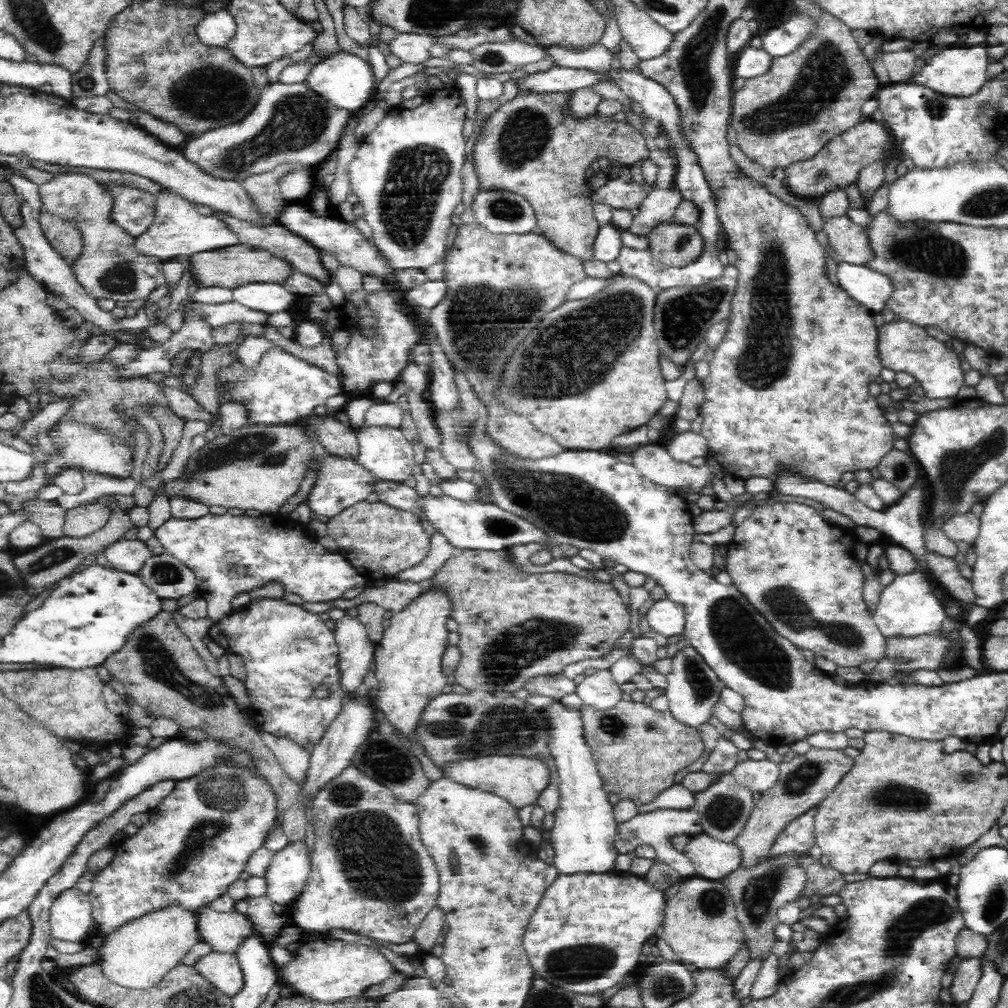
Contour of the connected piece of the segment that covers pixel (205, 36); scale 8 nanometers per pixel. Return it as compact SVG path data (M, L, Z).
M224 8L204 12L194 27L194 34L198 44L210 48L224 48L225 42L234 33L235 22Z

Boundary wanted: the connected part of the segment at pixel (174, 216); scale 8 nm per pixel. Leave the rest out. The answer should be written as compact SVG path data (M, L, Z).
M173 191L159 197L157 216L152 226L138 236L138 249L148 256L158 256L163 261L183 259L187 256L200 253L220 250L240 244L240 237L236 231L228 227L228 223L218 215L201 216L194 211L193 204L180 199Z

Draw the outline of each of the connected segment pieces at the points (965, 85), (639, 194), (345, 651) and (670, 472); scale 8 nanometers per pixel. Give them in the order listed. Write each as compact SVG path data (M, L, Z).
M986 40L972 46L943 46L939 53L927 61L913 82L930 88L930 91L934 91L944 99L974 99L987 84L988 46Z
M609 178L605 185L591 193L590 203L592 207L607 206L629 211L639 208L650 189L647 185L641 188L630 179L625 182L622 178Z
M348 612L336 621L333 634L340 649L338 667L342 671L345 690L347 694L360 691L364 672L369 670L377 645L371 640L360 618L357 615L351 616Z
M645 442L644 446L630 452L630 464L646 478L665 487L682 488L699 492L710 482L712 470L708 464L700 467L689 463L678 464L670 458L665 447L658 443Z

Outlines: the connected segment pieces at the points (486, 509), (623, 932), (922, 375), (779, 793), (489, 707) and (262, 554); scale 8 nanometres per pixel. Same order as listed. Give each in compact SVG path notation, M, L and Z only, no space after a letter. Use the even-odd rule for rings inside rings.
M382 477L373 478L373 491L378 494L378 500L429 522L435 532L442 533L444 539L459 551L496 551L510 549L520 544L549 540L548 536L534 528L527 520L502 510L490 501L478 500L467 503L444 492L439 495L432 495L429 490L427 493L422 493L416 487L412 488L404 483L386 480Z
M614 872L610 874L559 874L558 878L546 890L546 894L542 896L540 904L537 906L534 914L531 916L530 922L524 934L523 945L528 953L530 964L538 977L543 978L557 987L565 988L573 993L586 994L593 992L610 991L627 983L633 975L633 970L640 964L638 956L642 951L646 950L646 946L654 939L655 930L658 924L662 923L664 914L664 894L654 890L644 878L634 876L629 872Z
M897 321L894 324L884 324L878 329L880 359L885 367L895 372L907 372L920 382L924 389L923 398L942 400L957 396L961 386L964 386L964 372L960 368L957 355L928 335L923 328L909 322Z
M810 747L805 753L795 755L789 762L779 764L780 778L774 788L761 793L760 800L750 814L746 829L733 841L742 849L742 867L748 868L762 862L774 837L798 816L816 808L834 792L834 788L856 764L856 757L848 756L845 749L819 749Z
M490 692L440 694L426 706L418 733L426 754L438 767L447 760L488 754L524 756L543 763L554 761L550 751L550 740L554 738L550 711L534 706L528 698Z
M210 511L191 519L170 517L155 531L156 539L166 553L176 556L196 578L198 598L207 602L207 617L214 623L229 618L233 614L233 602L238 597L248 595L268 584L278 584L285 594L296 594L304 602L328 602L343 596L343 593L357 585L364 585L362 579L348 561L338 551L332 552L320 545L317 536L311 533L307 524L299 523L280 514L248 516L242 514L213 514Z

